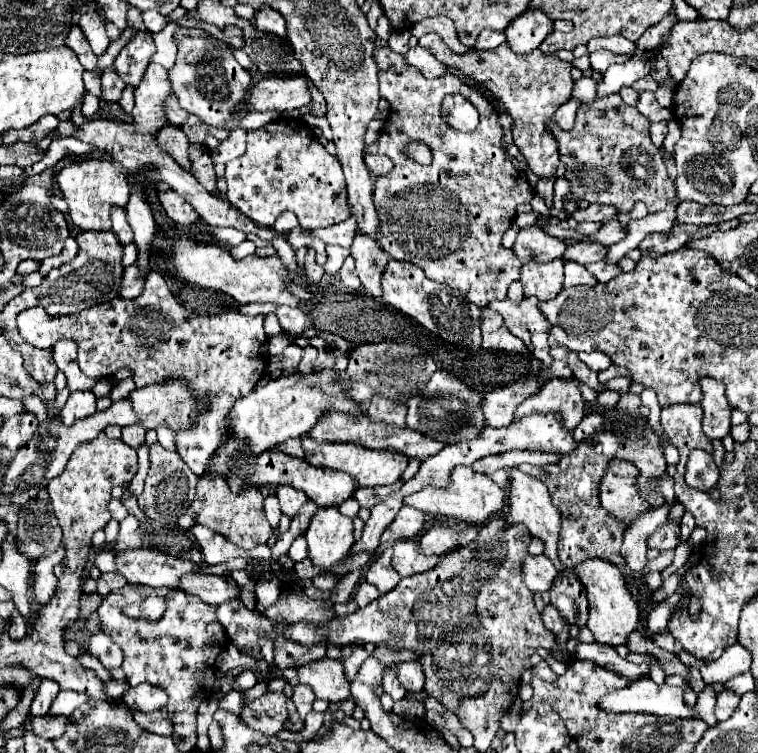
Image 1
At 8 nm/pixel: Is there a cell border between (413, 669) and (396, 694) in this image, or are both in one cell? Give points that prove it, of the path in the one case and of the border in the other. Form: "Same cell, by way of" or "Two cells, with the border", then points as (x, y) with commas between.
Two cells, with the border (395, 665), (394, 672), (396, 673), (397, 681), (400, 681), (400, 684), (404, 686), (404, 688), (407, 691)

